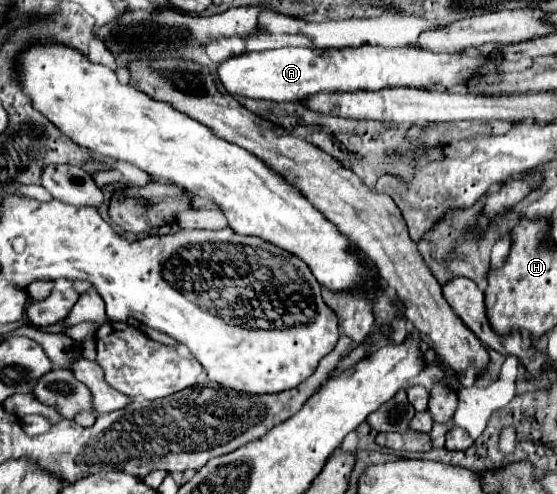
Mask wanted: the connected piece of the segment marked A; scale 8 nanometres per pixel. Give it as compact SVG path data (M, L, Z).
M362 45L362 47L344 47L344 49L304 49L304 47L284 47L272 51L250 51L234 55L218 65L218 77L230 95L242 95L252 99L270 99L270 101L300 101L318 91L356 91L356 89L382 89L382 87L428 87L440 83L444 87L466 85L472 73L482 73L482 63L486 59L480 55L476 59L460 55L436 55L418 47L380 47L380 45Z

